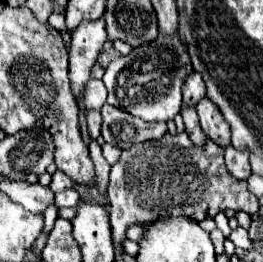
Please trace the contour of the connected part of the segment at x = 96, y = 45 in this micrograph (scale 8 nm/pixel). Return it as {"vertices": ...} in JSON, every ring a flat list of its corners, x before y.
{"vertices":[[103,18,97,22,83,22,73,32,71,46,69,46,69,80,81,110,83,110,85,88,87,82,91,80,91,68,97,62,97,56,105,40,107,40,107,32,105,32]]}

